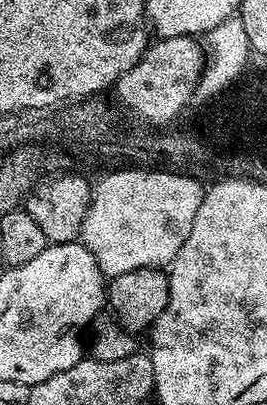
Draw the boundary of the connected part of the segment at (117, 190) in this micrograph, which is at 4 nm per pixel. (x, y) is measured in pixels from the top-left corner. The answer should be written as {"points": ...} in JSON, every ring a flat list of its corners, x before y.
{"points":[[125,168,117,172,108,172,100,184,94,185,91,193,91,205,85,214,81,242,97,258,104,277,114,278,129,274,129,270,142,268,163,268,170,265,171,259,181,250,185,238,193,230,193,218,201,210,204,185,185,174,147,171,141,168]]}

